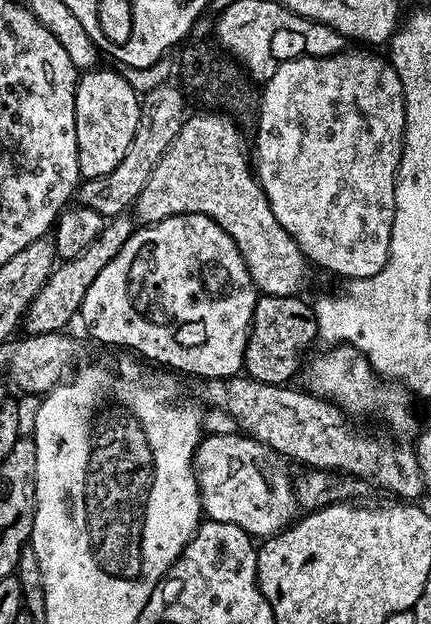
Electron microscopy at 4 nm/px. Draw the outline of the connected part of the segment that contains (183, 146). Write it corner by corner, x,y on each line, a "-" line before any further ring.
200,110
197,116
189,115
166,154
162,154
162,162
154,166
150,182
142,186
142,194
138,194
134,205
135,219
147,226
171,216
202,214
218,222
234,238
257,293
300,296
308,284
310,262
298,242
282,230
282,222
274,218
274,210
270,210
270,202
240,139
240,129
222,112

